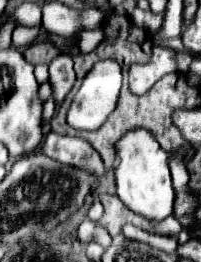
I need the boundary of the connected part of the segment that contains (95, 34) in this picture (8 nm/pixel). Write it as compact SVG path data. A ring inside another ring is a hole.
M99 26L99 28L95 28L95 30L83 30L83 32L79 34L79 42L77 42L77 44L79 44L81 52L87 54L87 52L93 52L103 40L105 40L105 28Z

